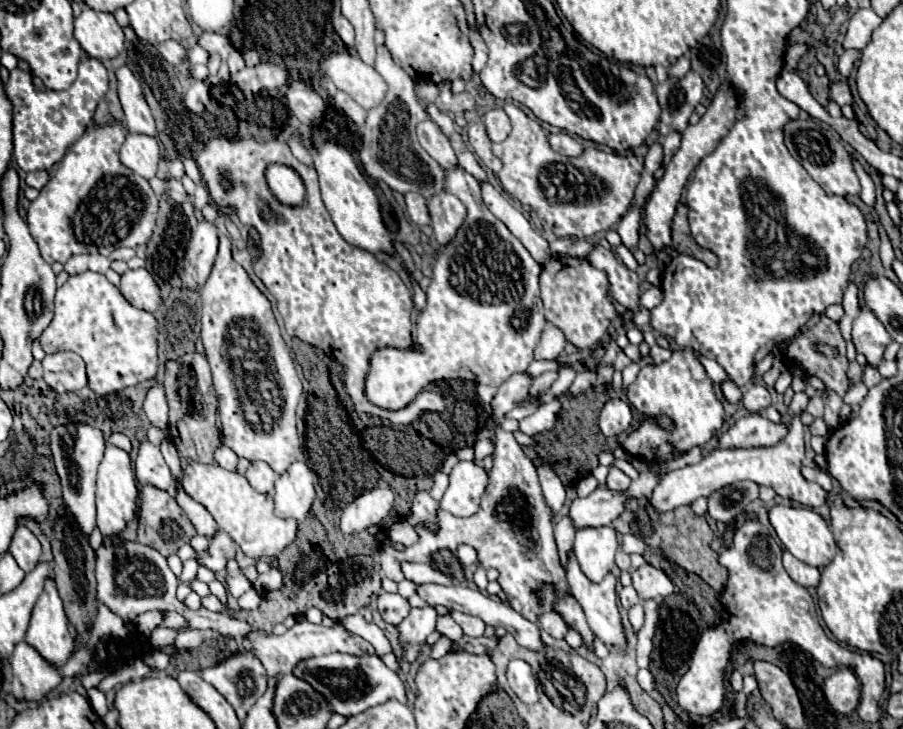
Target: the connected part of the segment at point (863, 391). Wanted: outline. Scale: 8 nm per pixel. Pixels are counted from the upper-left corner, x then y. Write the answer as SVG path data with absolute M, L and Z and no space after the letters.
M860 381L849 387L847 393L843 397L843 402L855 409L860 405L862 400L864 400L867 393L868 389L866 385Z

